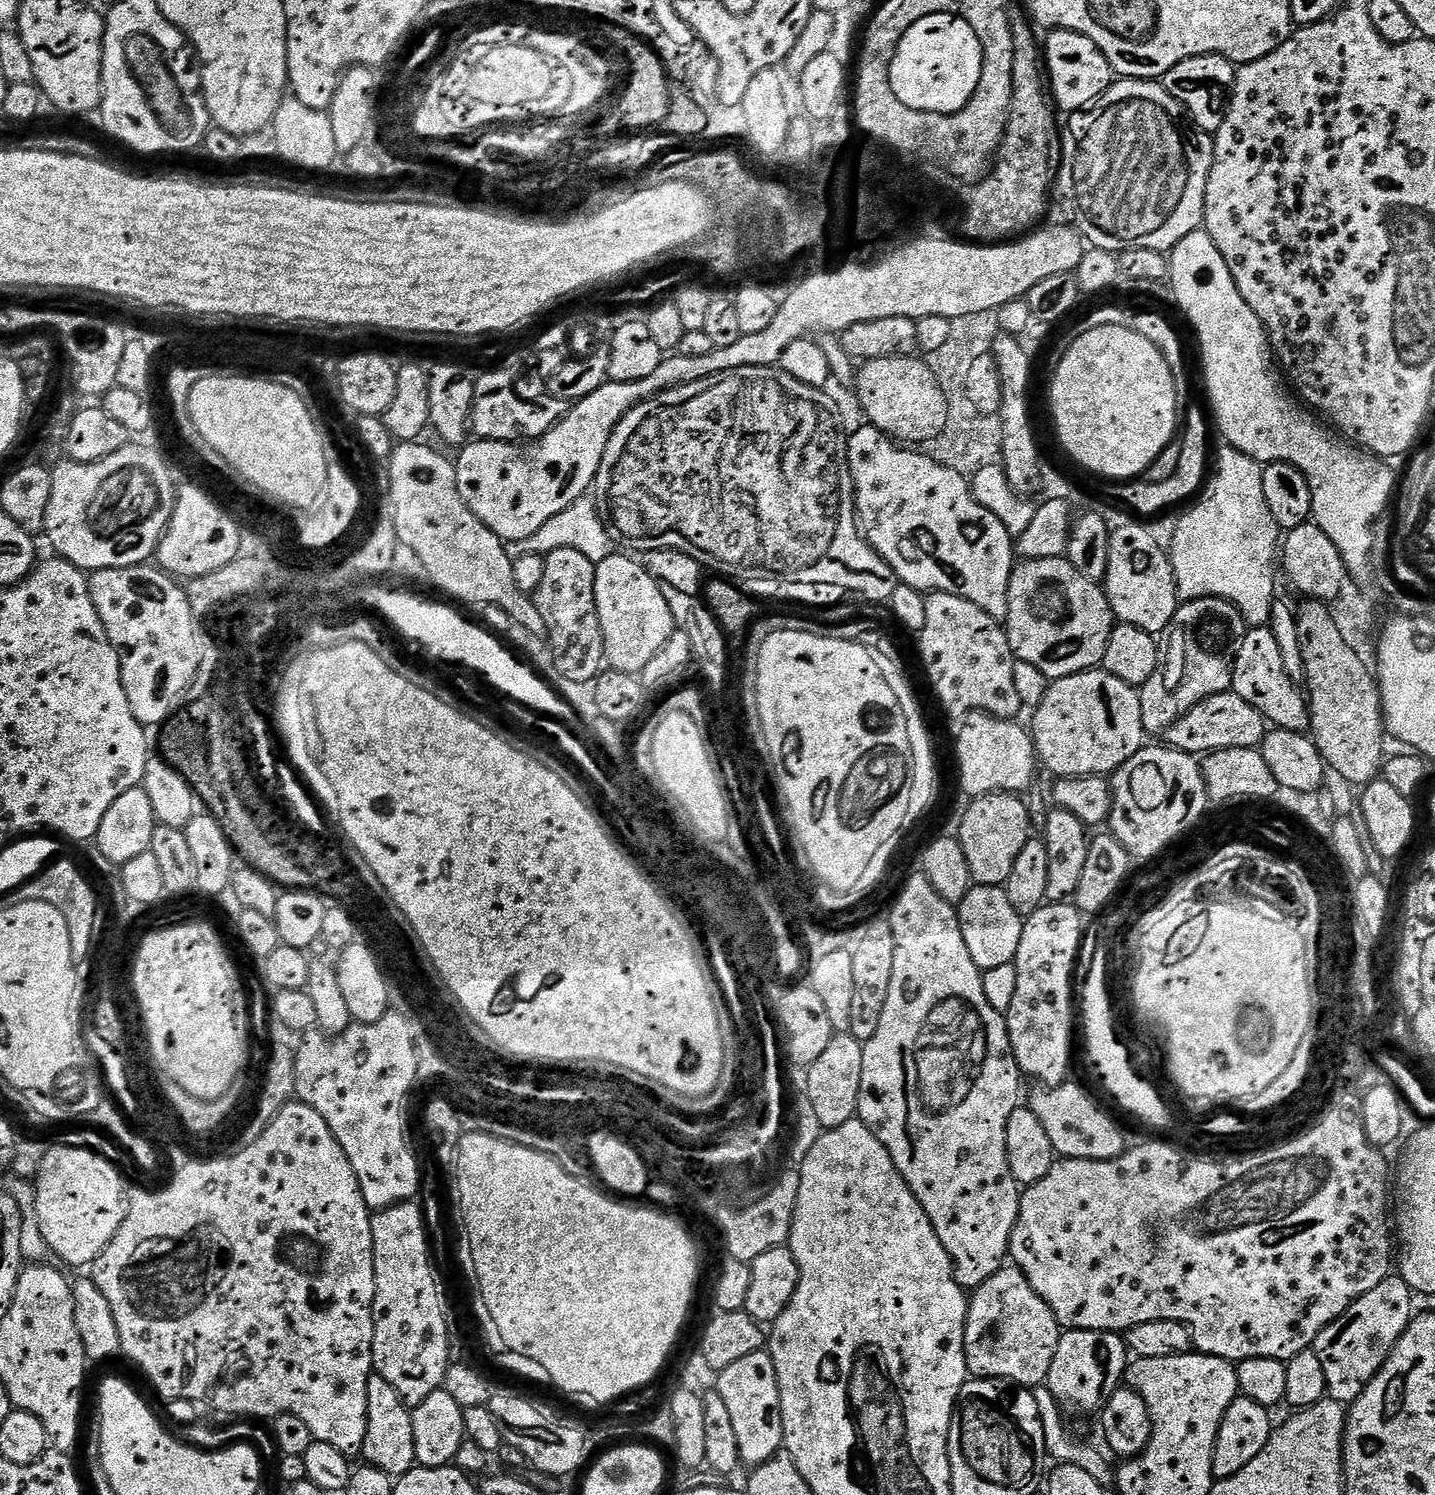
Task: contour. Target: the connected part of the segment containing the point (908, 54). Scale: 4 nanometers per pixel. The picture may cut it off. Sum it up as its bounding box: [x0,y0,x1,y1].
[890,12,983,115]

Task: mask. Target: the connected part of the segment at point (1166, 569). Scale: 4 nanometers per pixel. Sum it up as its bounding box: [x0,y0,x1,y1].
[1102,524,1182,634]

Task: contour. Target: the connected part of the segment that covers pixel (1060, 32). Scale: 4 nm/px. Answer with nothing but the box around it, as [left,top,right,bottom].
[1046,28,1114,114]

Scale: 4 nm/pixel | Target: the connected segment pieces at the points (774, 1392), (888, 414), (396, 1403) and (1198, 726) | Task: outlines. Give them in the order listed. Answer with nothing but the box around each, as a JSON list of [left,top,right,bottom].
[[715,1351,784,1465],[854,355,948,446],[362,1375,417,1478],[1162,691,1266,754]]

